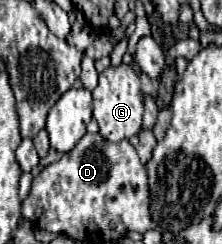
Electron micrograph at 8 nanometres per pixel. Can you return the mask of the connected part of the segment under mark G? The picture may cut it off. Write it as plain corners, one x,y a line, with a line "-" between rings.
120,64
118,68
106,68
100,74
98,86
92,90
92,114
100,126
100,136
108,142
120,142
136,136
142,130
142,112
144,104
138,74
126,64

